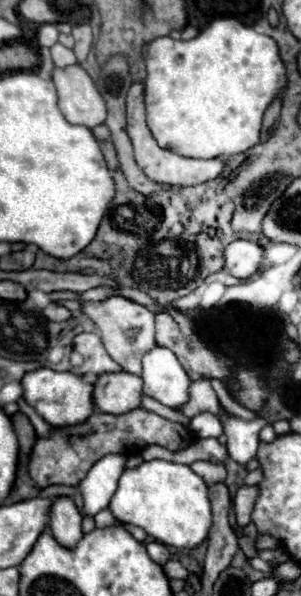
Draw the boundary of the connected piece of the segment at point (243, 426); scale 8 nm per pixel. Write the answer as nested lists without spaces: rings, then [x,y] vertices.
[[[224,407],[220,411],[220,421],[224,427],[224,435],[228,439],[226,441],[228,455],[234,457],[240,465],[248,463],[258,451],[258,433],[266,425],[266,421],[260,417],[246,421],[242,417],[228,413]]]

